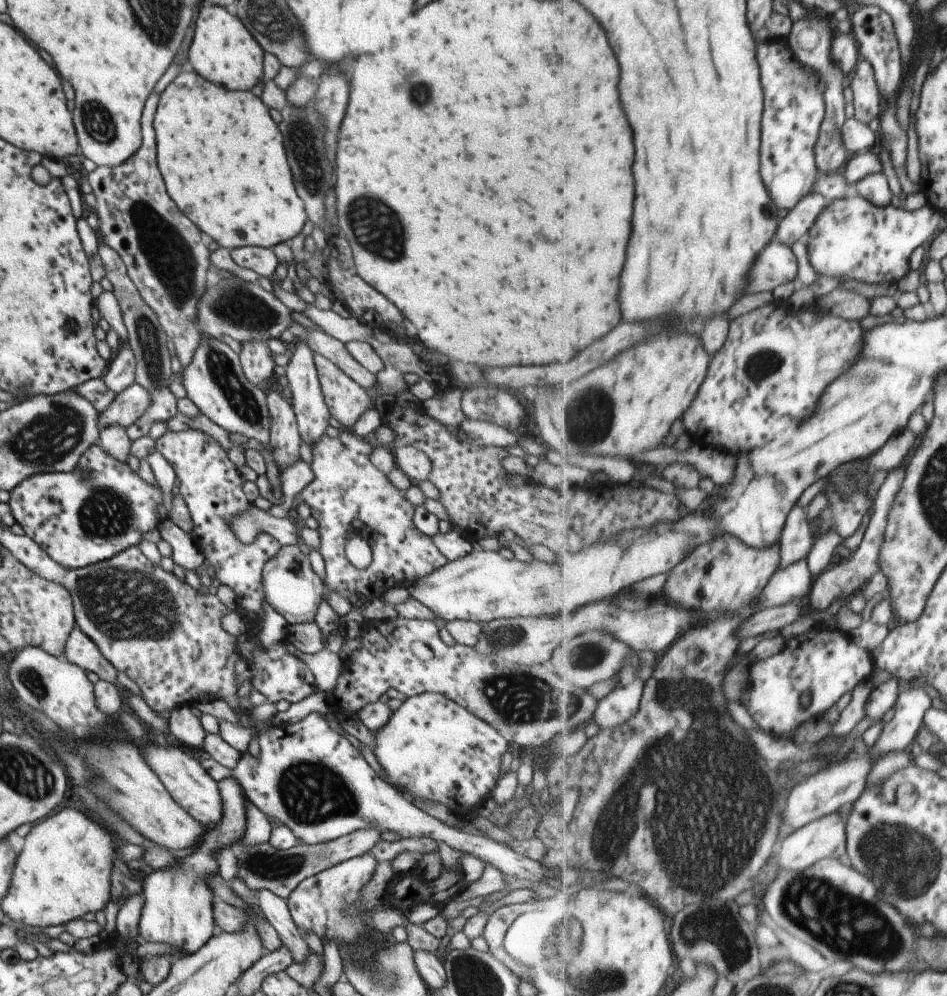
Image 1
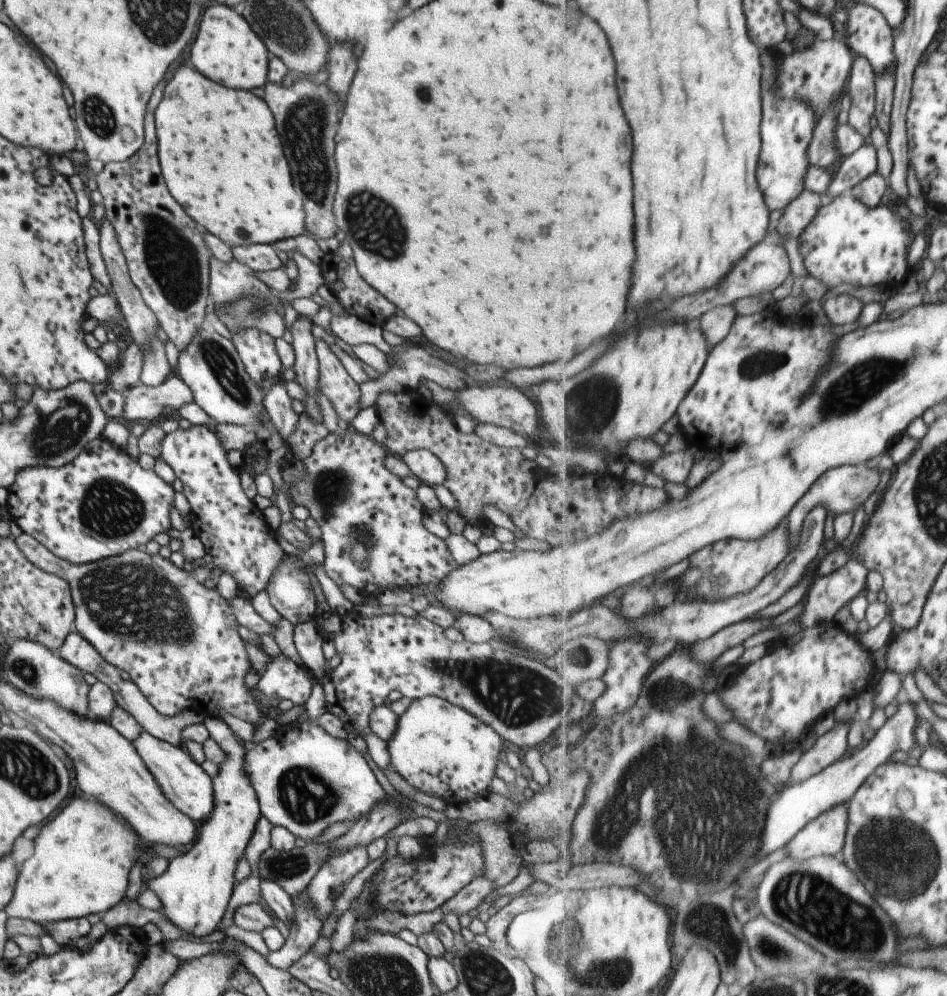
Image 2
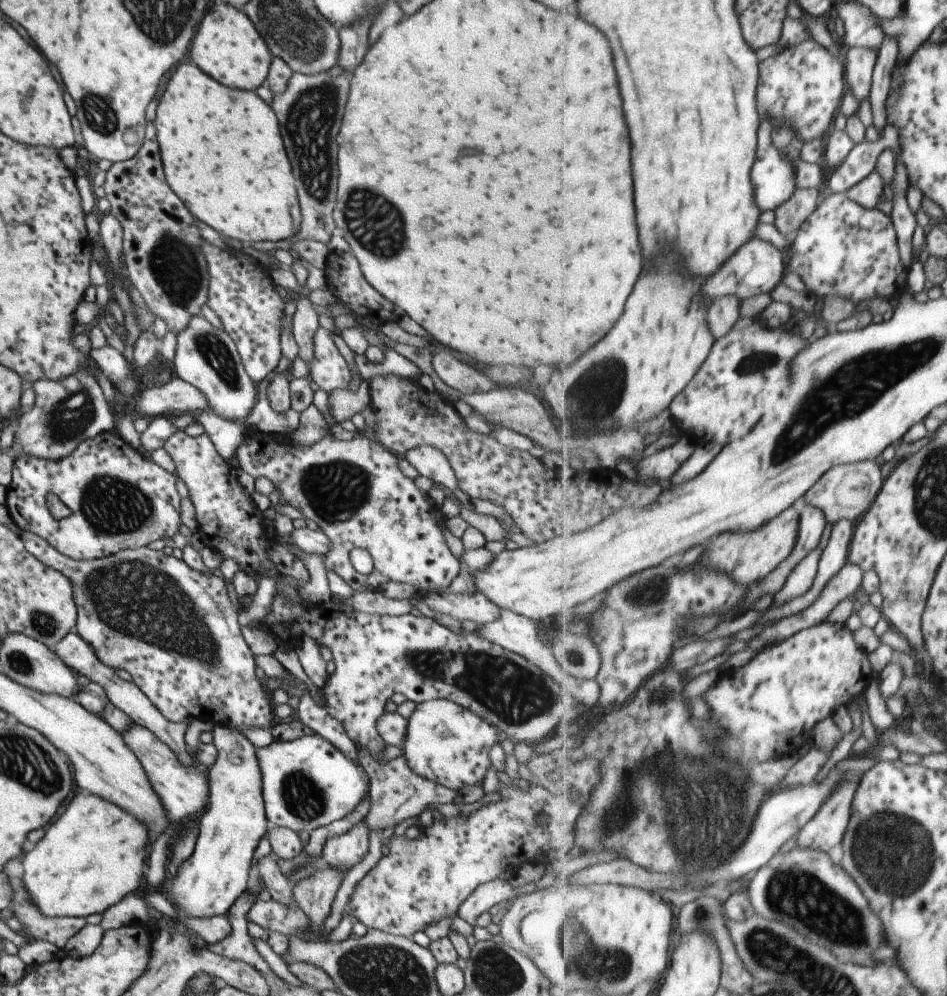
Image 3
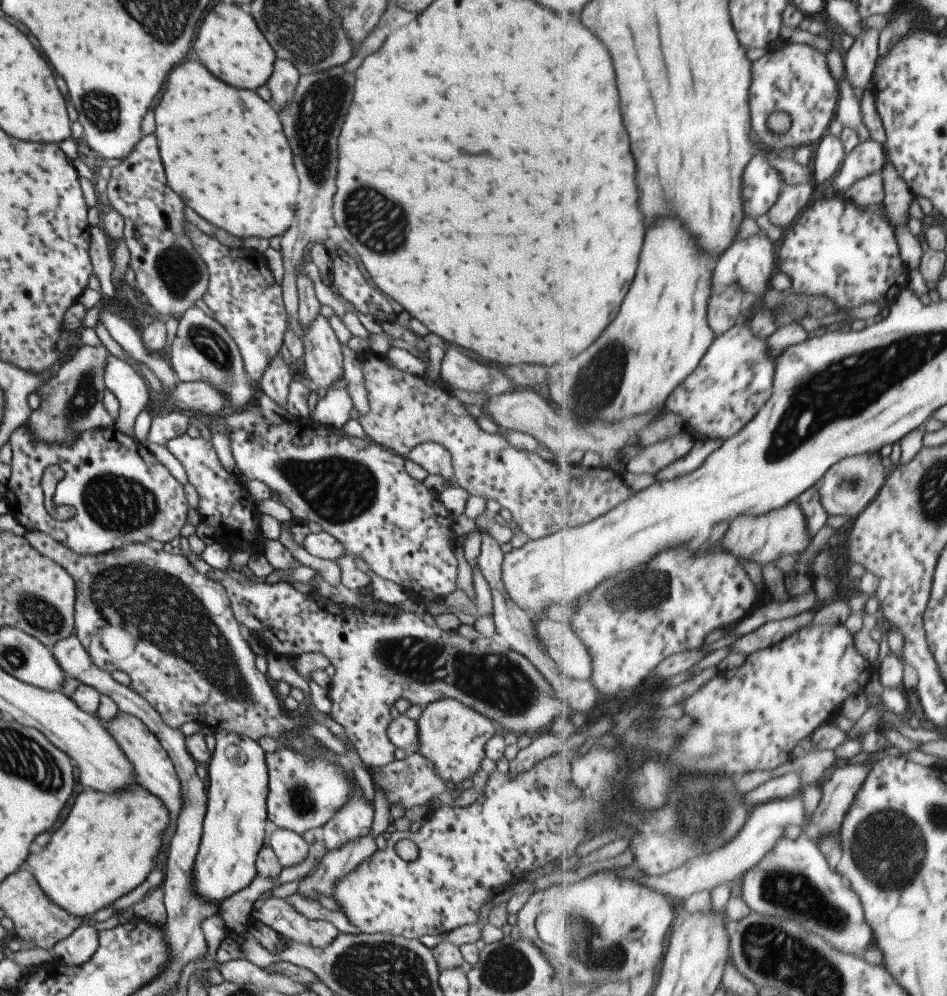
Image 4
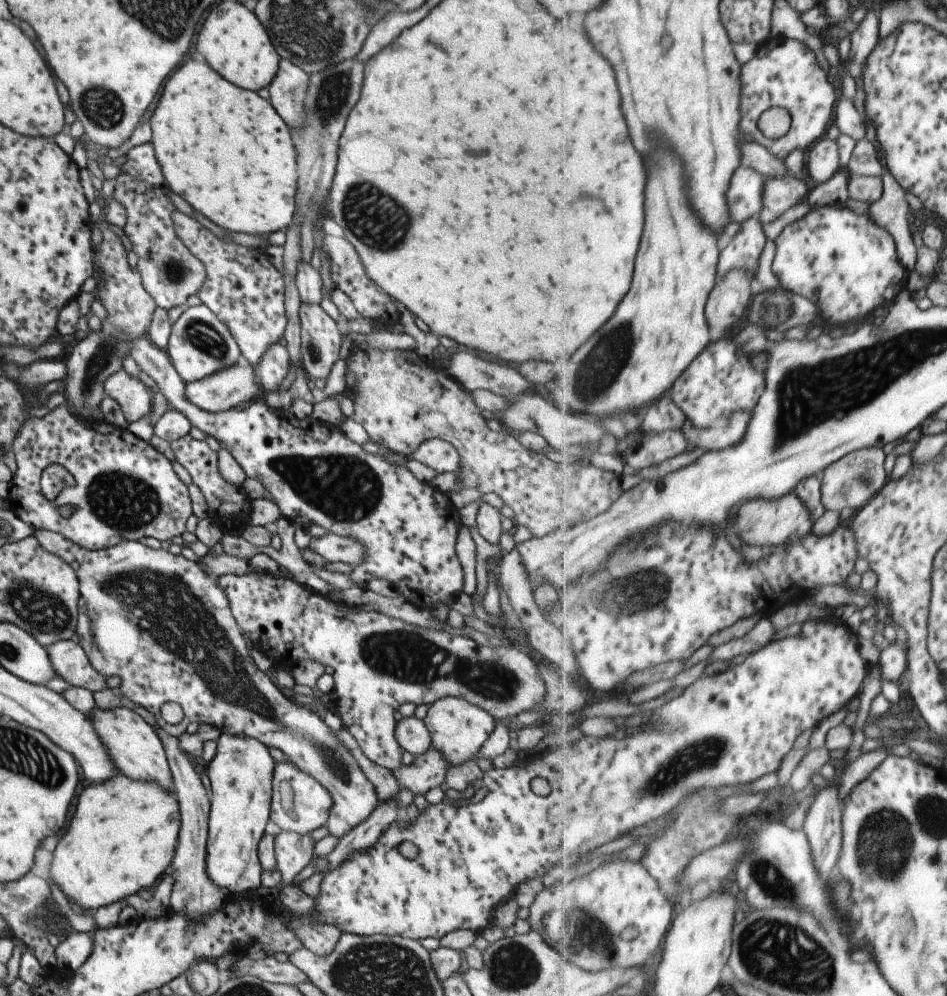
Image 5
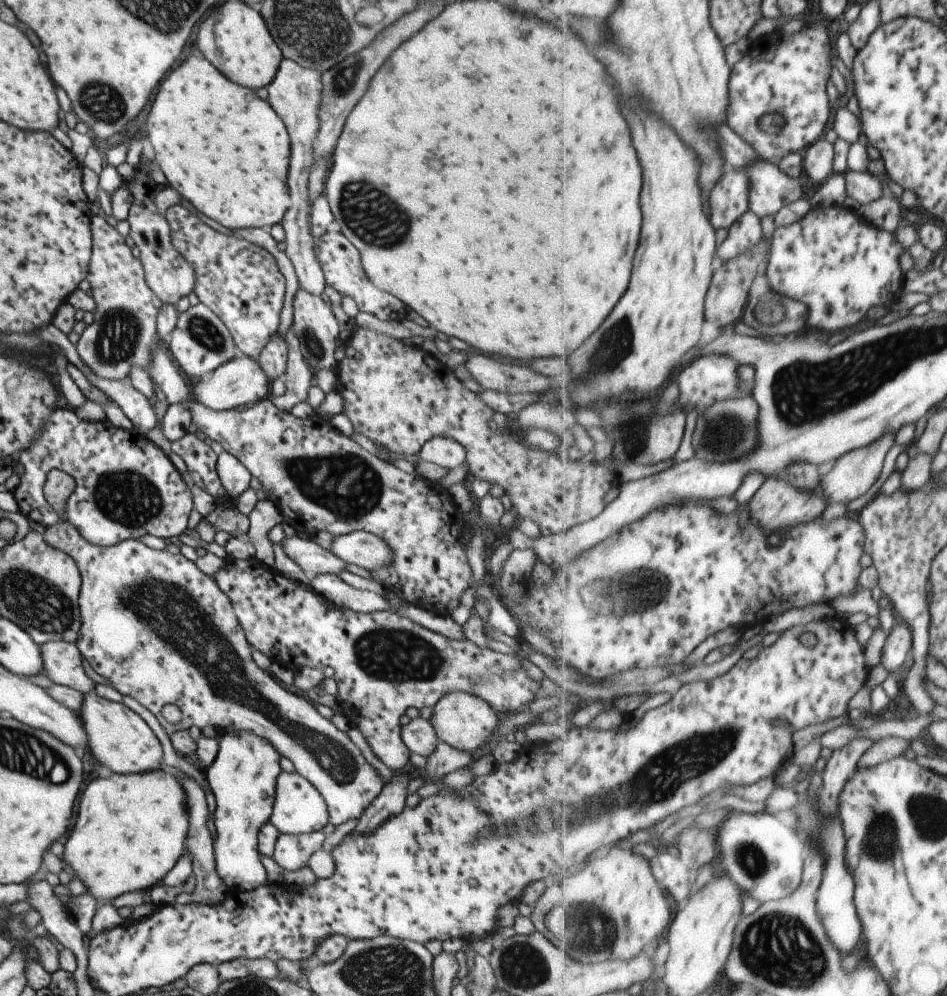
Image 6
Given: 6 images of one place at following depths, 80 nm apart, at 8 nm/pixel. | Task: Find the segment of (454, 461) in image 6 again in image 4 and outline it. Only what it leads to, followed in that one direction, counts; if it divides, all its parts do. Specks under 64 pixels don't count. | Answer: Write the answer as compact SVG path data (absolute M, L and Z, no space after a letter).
M425 441L415 445L405 458L421 466L427 474L437 474L443 477L448 486L454 486L452 458L444 446L436 442Z

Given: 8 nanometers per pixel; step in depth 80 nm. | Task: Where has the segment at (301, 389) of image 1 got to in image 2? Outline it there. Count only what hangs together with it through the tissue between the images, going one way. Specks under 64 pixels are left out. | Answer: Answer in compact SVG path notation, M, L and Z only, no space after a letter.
M299 315L290 326L292 336L290 344L294 350L294 362L291 367L295 371L294 381L299 382L308 394L302 413L307 413L312 421L321 421L319 410L315 405L316 393L319 390L316 386L318 364L314 351L315 339L311 335L312 325L308 316Z

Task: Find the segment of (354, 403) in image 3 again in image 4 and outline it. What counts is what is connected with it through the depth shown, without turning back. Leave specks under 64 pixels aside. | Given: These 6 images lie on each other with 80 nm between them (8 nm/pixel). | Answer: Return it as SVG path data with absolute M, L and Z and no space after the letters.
M328 389L325 395L313 405L309 419L316 424L341 429L349 419L351 400L344 389Z

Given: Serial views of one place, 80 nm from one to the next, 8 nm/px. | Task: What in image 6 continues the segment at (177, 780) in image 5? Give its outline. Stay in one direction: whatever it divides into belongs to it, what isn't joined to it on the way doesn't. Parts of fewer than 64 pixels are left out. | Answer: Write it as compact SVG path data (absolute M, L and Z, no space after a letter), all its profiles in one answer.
M170 769L170 770L174 771L173 775L175 775L178 778L178 781L182 784L182 787L184 788L184 791L186 794L186 800L185 800L184 804L185 804L187 812L188 812L188 831L187 831L187 836L185 837L185 840L184 840L184 849L187 849L187 852L190 854L191 862L192 862L192 873L193 873L193 876L195 876L195 888L194 888L193 892L191 892L191 894L179 893L175 898L175 903L179 903L182 905L188 905L189 903L191 903L191 904L203 903L204 905L209 905L209 906L221 904L224 900L224 895L226 894L228 887L224 883L222 883L222 880L217 876L217 873L215 870L213 842L207 832L207 816L208 816L207 814L208 814L208 812L207 812L207 805L205 804L204 792L201 789L201 787L198 786L198 784L196 784L193 780L191 780L187 776L183 775L180 772L176 772L175 770L172 770L172 769Z

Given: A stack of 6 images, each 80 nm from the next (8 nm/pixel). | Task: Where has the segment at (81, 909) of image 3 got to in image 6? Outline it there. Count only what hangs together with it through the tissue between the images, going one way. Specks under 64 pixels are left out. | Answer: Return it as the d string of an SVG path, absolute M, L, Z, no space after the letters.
M163 767L146 773L119 776L110 773L107 778L95 778L83 790L77 806L75 824L71 834L65 840L61 860L67 865L63 870L71 869L79 881L72 886L77 891L87 892L97 902L107 903L120 894L140 891L145 893L149 886L161 885L163 877L177 862L184 849L184 840L188 831L188 812L184 804L186 794L174 771Z

